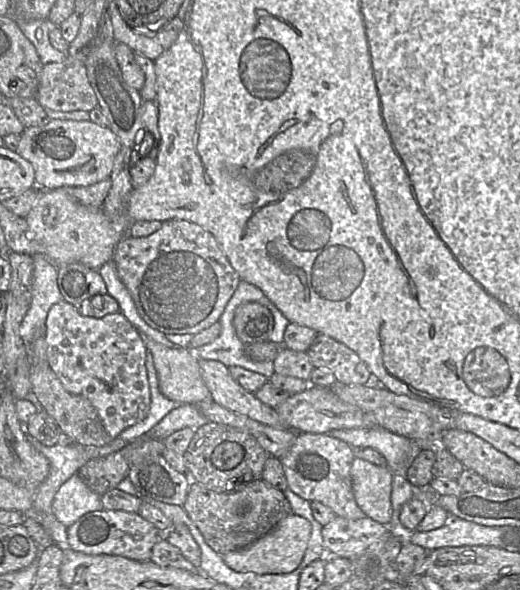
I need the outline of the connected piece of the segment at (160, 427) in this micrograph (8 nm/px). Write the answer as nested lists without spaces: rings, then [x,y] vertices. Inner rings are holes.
[[[178,405],[143,437],[163,440],[183,428],[197,429],[209,422],[197,405]]]

